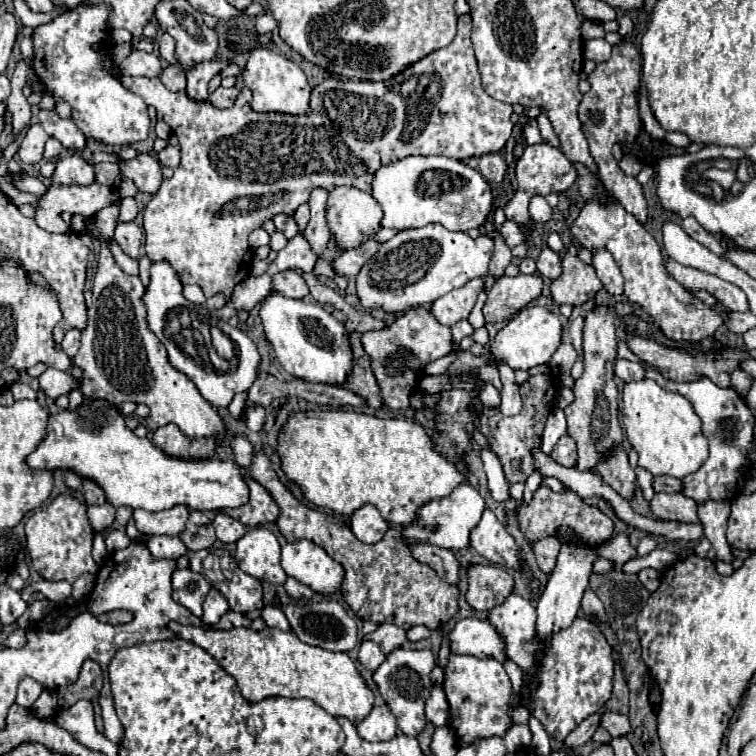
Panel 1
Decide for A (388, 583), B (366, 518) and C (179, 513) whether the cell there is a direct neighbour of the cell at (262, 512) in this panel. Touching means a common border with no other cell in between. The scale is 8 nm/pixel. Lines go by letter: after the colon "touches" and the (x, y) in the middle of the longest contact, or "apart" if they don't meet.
A: touches (270, 495)
B: apart
C: apart

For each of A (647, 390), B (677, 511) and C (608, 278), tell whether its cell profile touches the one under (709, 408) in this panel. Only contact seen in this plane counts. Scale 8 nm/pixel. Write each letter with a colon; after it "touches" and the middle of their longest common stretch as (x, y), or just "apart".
A: touches (695, 412)
B: touches (690, 497)
C: apart

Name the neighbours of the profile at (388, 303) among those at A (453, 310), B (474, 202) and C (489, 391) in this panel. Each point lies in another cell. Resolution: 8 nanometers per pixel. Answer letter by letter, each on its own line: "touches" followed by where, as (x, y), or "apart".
A: touches (455, 289)
B: touches (434, 223)
C: apart

